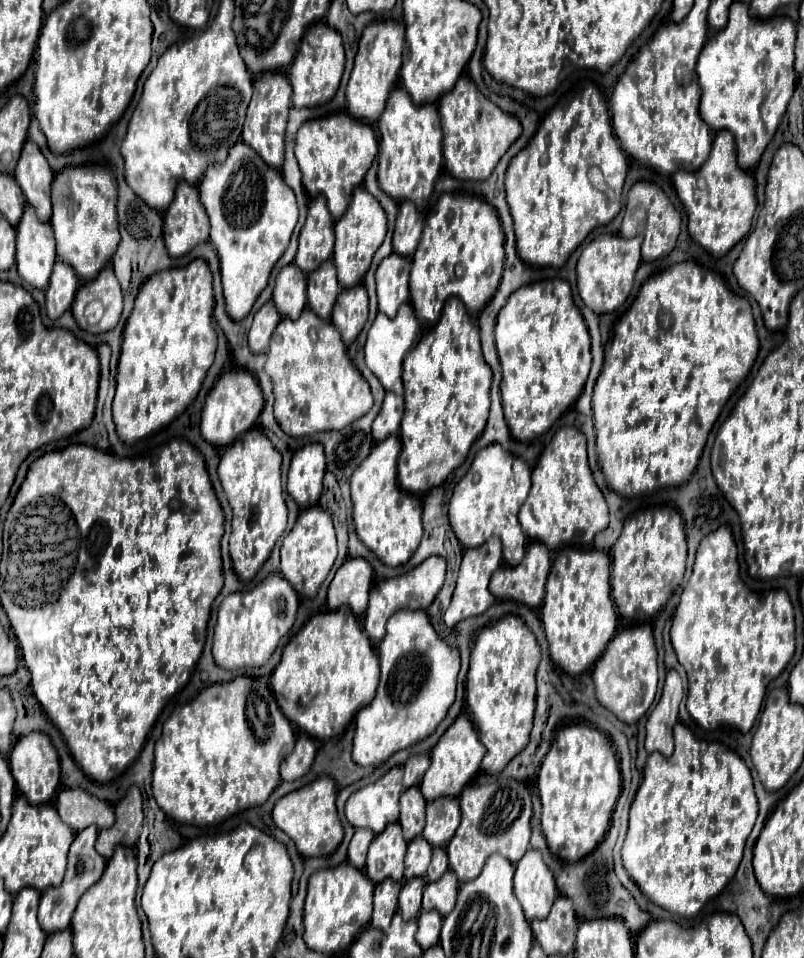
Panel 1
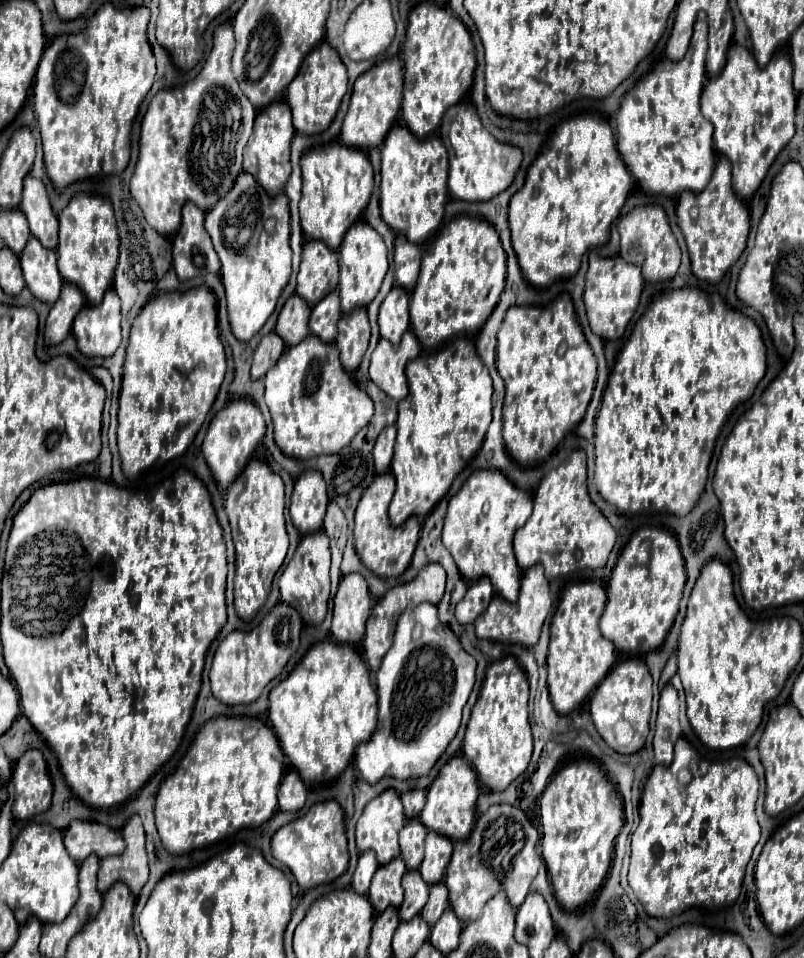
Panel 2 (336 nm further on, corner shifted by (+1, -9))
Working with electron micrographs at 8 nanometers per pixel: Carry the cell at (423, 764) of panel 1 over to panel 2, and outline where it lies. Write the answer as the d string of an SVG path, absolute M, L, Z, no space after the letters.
M414 789L414 791L408 791L400 797L402 797L402 805L404 805L404 817L416 819L426 803L426 793L422 789Z

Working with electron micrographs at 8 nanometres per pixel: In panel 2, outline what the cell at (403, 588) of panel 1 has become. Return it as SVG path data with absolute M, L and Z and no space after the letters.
M426 565L418 577L406 585L398 585L394 589L390 589L372 609L372 615L368 619L366 625L366 635L364 635L364 657L368 661L370 671L378 671L384 653L390 649L392 645L392 633L396 629L396 621L398 617L404 613L404 609L408 605L420 605L420 603L432 603L438 605L438 601L444 597L444 583L446 583L446 571L442 569L442 565Z

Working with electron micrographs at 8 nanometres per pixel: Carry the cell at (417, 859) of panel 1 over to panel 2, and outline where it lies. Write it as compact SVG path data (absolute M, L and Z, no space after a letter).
M408 871L402 877L402 887L404 887L404 903L400 905L398 913L402 921L410 921L414 915L418 915L428 901L428 885L420 877L418 871Z

